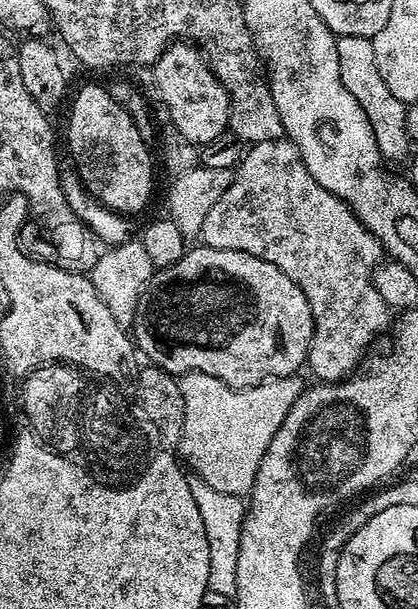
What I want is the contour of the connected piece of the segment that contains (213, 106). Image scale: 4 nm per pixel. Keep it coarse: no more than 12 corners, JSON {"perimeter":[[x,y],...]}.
{"perimeter":[[198,45],[154,64],[172,124],[202,148],[228,133],[231,96]]}

